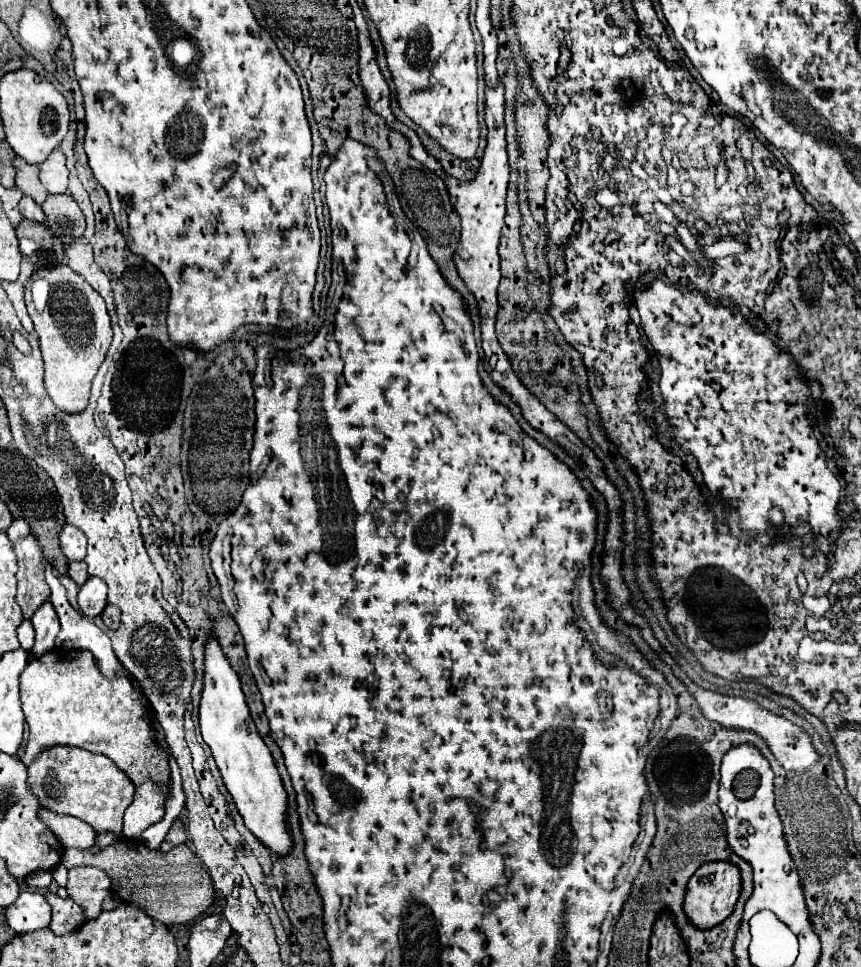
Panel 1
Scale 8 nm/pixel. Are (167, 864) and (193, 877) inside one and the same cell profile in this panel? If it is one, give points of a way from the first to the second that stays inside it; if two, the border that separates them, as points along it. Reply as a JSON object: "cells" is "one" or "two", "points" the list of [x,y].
{"cells":"one","points":[[181,868]]}

